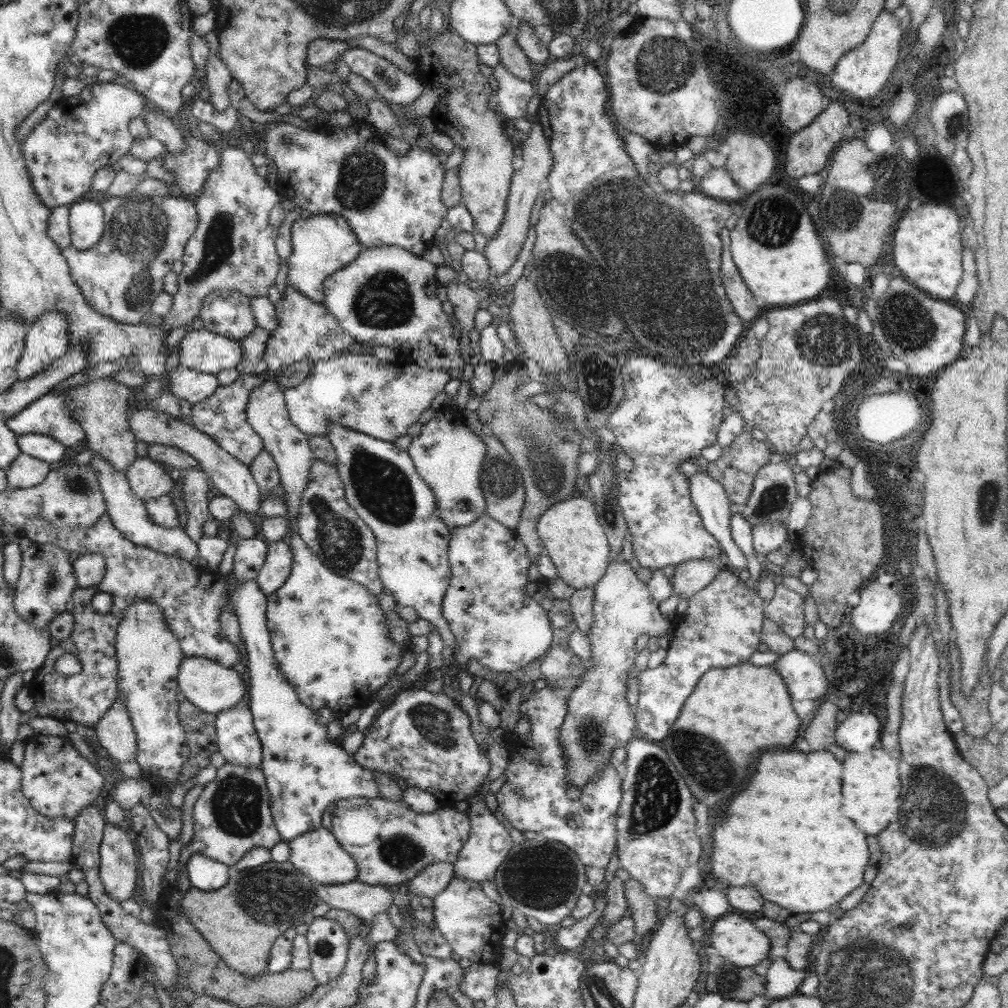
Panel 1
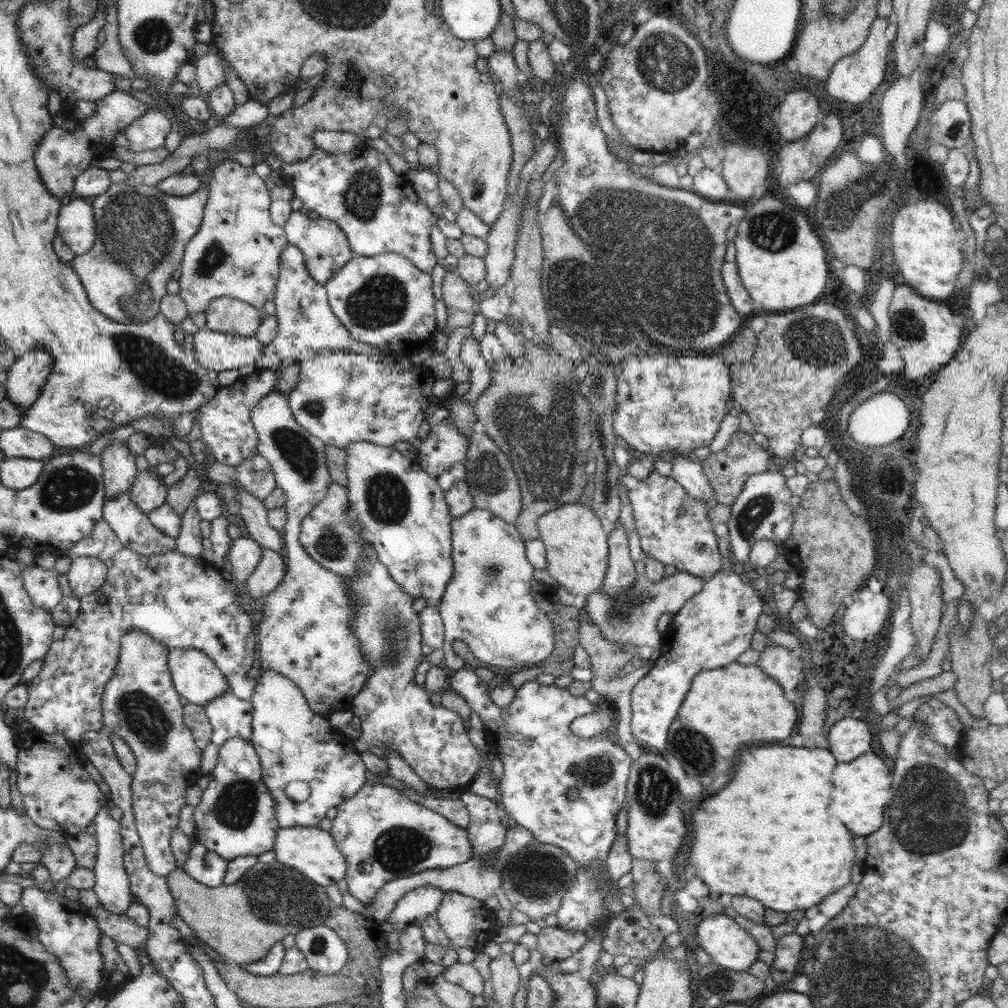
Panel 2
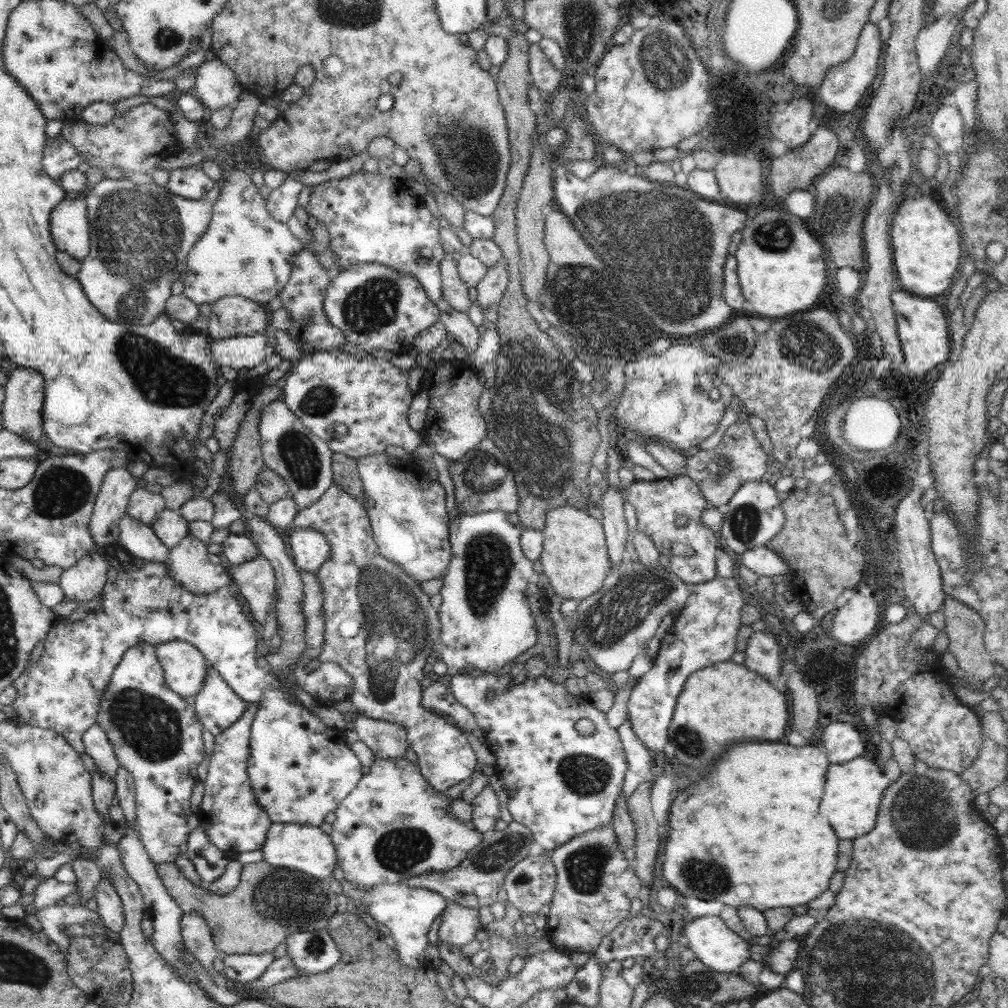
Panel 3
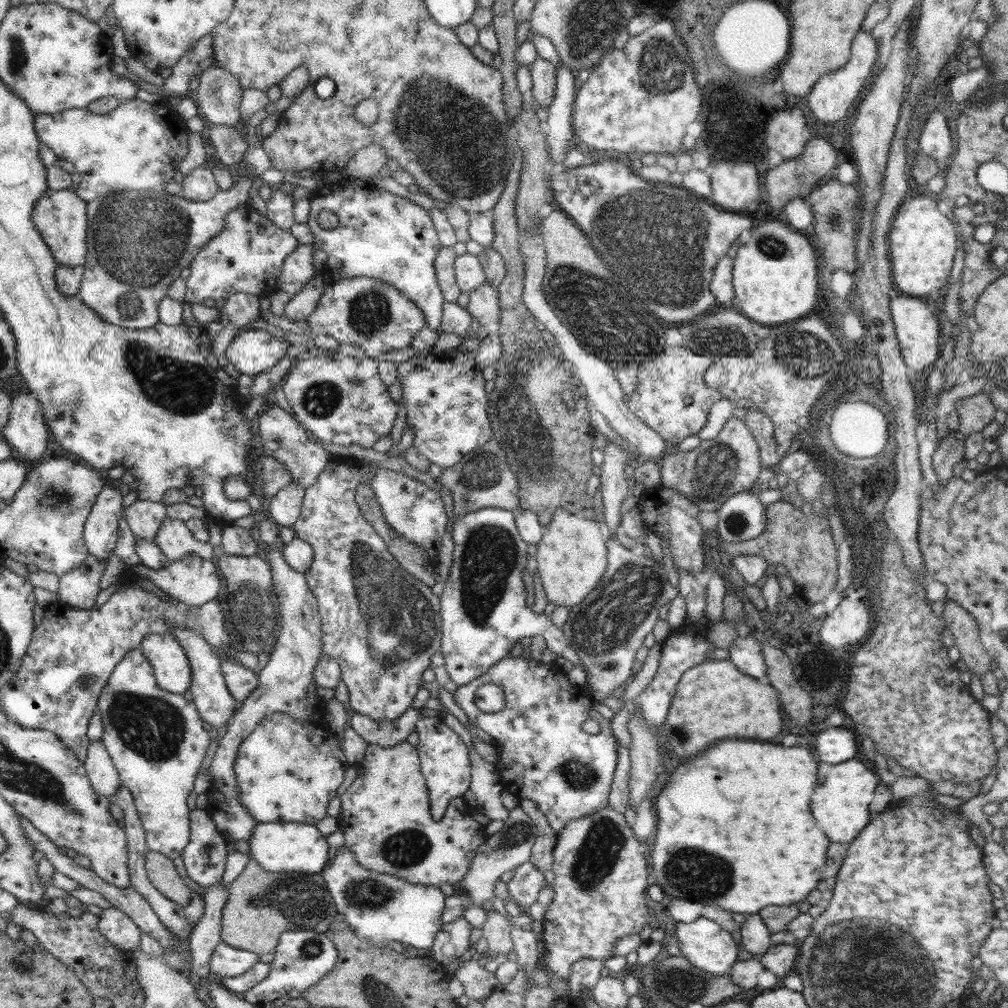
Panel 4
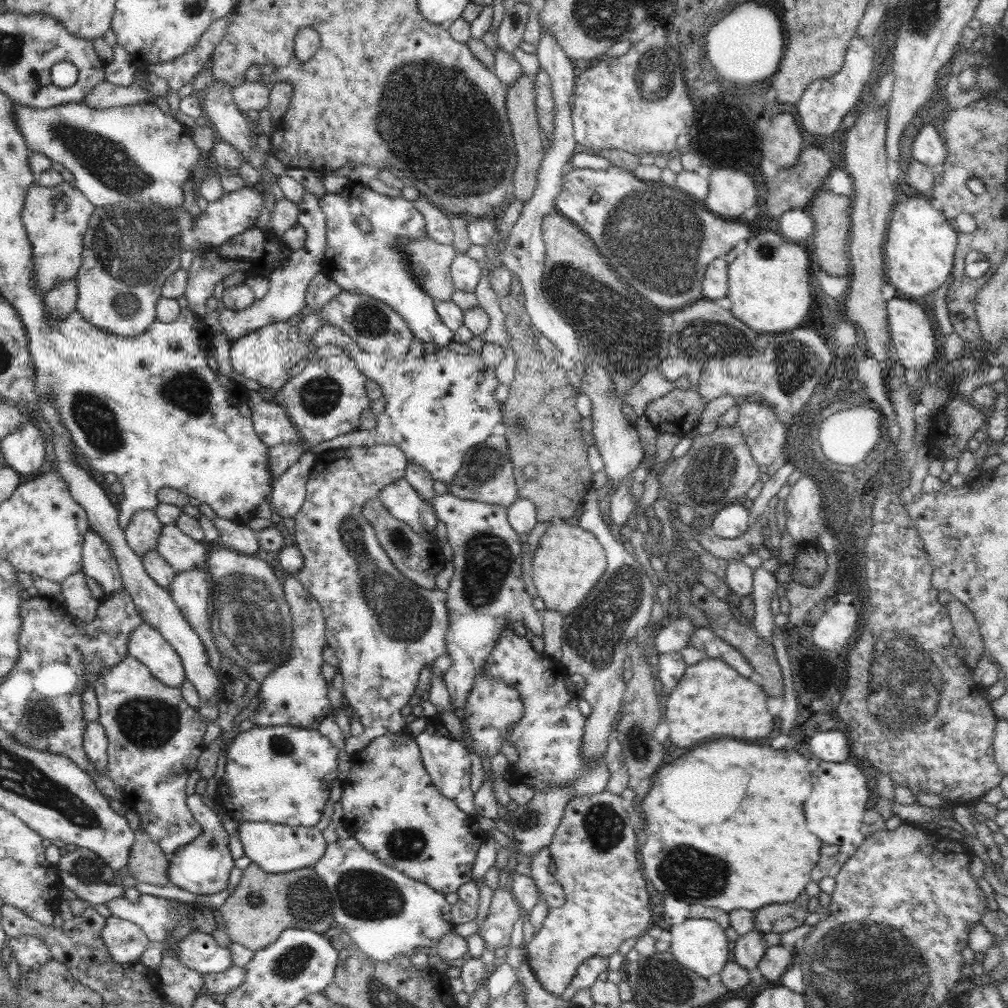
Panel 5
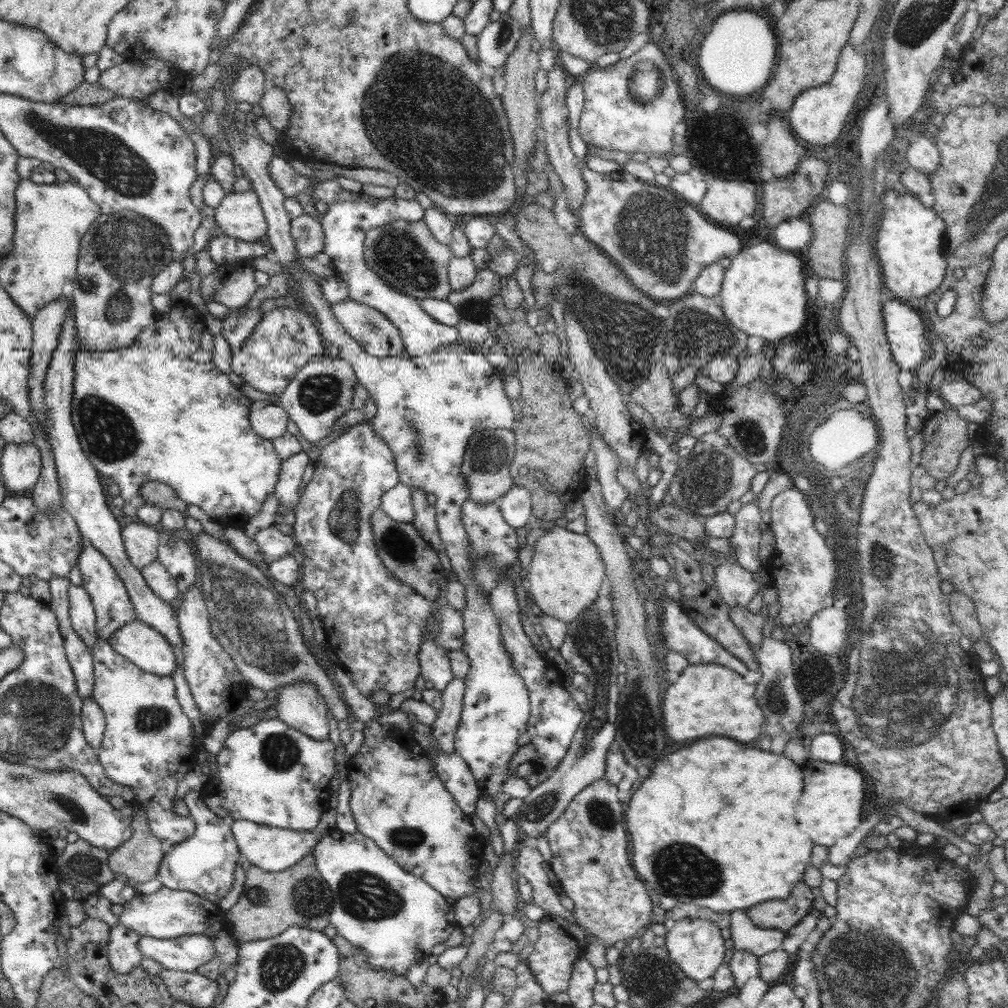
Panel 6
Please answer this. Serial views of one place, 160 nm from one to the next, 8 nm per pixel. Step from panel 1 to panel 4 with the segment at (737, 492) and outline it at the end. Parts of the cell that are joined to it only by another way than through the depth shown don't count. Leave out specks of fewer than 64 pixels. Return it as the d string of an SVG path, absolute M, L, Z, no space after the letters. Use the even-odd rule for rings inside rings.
M738 417L727 420L714 440L701 440L692 451L671 449L659 463L661 486L681 492L700 510L710 512L717 511L733 494L750 490L764 467L756 439Z

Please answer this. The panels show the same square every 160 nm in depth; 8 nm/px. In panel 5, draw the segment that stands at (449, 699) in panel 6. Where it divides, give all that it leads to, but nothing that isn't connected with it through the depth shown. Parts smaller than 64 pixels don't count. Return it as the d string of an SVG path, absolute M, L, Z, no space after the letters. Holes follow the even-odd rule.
M447 492L433 497L433 507L438 519L444 522L448 532L448 543L452 549L454 572L448 590L446 590L446 606L450 626L447 632L447 649L452 665L446 674L443 674L450 702L453 710L463 708L474 684L476 673L483 670L488 656L492 654L493 646L498 640L499 634L504 629L510 629L512 621L520 620L526 624L526 628L534 632L536 637L543 638L542 617L534 608L532 599L527 594L522 581L522 538L512 529L508 522L507 507L498 504L488 504L475 500L464 500L459 496Z

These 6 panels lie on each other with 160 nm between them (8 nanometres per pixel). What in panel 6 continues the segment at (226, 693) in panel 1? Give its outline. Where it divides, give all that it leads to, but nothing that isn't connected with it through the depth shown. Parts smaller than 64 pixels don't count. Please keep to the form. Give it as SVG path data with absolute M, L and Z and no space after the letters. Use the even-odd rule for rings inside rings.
M140 620L126 623L106 640L118 655L144 672L170 677L177 668L176 656L166 637Z

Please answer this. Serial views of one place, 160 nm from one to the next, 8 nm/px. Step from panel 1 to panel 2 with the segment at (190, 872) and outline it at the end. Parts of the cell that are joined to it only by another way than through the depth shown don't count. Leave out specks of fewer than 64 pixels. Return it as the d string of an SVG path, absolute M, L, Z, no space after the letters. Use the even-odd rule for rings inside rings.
M193 841L192 848L188 852L188 860L182 868L194 880L214 888L223 884L227 871L227 860L209 851L203 844Z

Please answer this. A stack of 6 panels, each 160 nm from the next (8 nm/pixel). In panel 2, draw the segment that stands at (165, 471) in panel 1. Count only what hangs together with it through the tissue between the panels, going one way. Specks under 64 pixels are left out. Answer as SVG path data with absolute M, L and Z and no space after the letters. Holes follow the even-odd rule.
M154 468L138 471L131 492L134 504L148 515L165 503L168 487L164 485L162 476Z

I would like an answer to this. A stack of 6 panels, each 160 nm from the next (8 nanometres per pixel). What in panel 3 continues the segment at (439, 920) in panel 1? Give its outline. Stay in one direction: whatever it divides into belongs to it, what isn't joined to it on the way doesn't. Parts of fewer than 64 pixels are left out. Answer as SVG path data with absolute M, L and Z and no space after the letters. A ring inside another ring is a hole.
M448 901L440 917L442 922L438 938L454 946L461 947L472 942L476 938L476 932L483 928L478 909L468 908L454 901Z

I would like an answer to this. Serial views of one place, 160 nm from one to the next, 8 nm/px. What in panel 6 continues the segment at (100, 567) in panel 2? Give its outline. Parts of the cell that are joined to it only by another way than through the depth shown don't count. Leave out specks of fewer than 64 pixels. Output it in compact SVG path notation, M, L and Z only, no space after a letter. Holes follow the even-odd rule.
M72 585L68 588L69 619L74 632L87 644L90 649L96 646L100 636L96 632L96 613L90 595L81 585Z

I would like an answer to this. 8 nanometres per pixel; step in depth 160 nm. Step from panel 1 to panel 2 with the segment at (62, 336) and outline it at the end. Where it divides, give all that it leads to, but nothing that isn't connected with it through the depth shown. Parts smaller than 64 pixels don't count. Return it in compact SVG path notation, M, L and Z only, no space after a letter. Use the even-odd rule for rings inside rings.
M39 346L32 354L22 354L10 367L4 384L5 398L19 406L26 415L40 396L52 365L53 358L43 346Z

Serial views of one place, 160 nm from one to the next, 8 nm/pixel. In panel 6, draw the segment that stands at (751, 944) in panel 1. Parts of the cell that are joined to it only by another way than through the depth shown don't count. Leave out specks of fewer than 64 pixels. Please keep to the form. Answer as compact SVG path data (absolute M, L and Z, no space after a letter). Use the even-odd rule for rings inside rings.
M682 918L674 926L668 926L664 935L665 949L670 958L688 978L701 982L714 976L718 967L724 962L726 947L724 938L720 935L720 928L714 922L700 920L700 918Z

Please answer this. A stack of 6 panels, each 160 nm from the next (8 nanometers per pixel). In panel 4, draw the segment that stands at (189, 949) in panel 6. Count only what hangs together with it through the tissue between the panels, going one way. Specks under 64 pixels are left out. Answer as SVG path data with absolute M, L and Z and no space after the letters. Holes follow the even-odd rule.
M224 941L216 945L214 952L209 960L212 972L220 977L238 976L259 961L260 955L248 950L240 950L228 946Z

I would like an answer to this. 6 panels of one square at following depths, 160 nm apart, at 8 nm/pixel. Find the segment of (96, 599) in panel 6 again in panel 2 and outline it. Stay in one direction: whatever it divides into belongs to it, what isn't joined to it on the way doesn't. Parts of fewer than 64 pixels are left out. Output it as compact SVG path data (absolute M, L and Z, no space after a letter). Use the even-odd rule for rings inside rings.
M116 439L100 456L103 464L105 499L129 491L138 472L134 462L136 455L125 442L121 443Z

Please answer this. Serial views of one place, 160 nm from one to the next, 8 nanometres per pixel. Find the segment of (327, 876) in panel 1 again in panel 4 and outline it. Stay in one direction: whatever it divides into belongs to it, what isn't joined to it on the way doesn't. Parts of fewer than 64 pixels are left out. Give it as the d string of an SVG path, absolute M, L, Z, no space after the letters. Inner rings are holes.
M256 823L249 838L251 858L268 872L320 873L328 862L326 837L316 826L304 823Z

